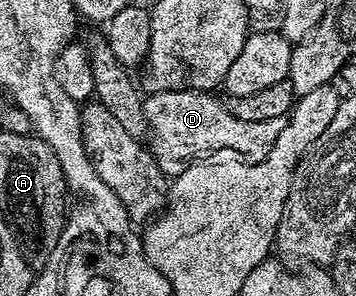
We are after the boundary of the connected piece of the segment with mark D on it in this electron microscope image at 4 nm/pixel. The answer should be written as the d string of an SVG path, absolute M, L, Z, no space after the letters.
M164 90L163 92L152 92L149 93L143 99L142 109L144 110L144 118L146 119L146 130L148 133L148 147L150 153L156 158L156 162L160 166L160 170L168 178L179 176L183 170L185 170L190 164L201 161L209 152L222 152L218 154L229 154L231 157L244 160L248 164L255 164L261 160L265 160L268 150L272 150L272 146L276 142L276 138L280 138L280 130L284 130L286 125L283 117L268 118L266 122L240 122L240 118L232 118L232 114L228 114L225 103L221 99L217 100L217 95L208 92L193 92L192 90Z

